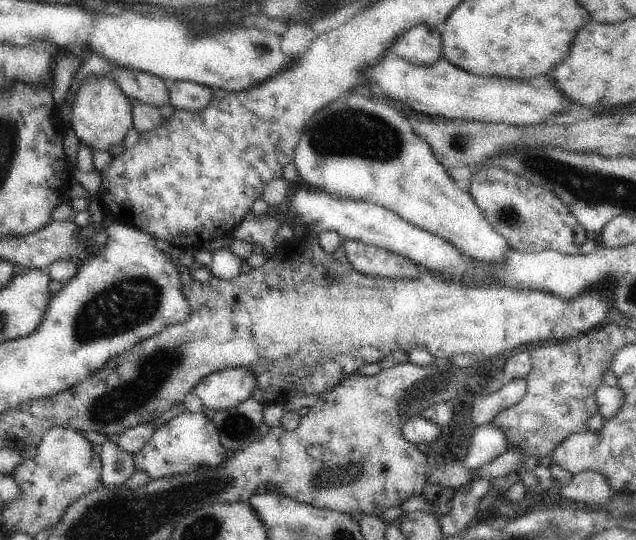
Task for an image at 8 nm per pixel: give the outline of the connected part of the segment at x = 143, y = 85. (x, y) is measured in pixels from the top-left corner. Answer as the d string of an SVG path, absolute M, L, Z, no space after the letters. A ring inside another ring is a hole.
M126 70L122 74L120 84L122 84L122 90L126 92L126 96L138 98L142 104L158 106L158 108L170 104L168 88L166 88L164 80L160 80L152 74L146 74L140 70Z

